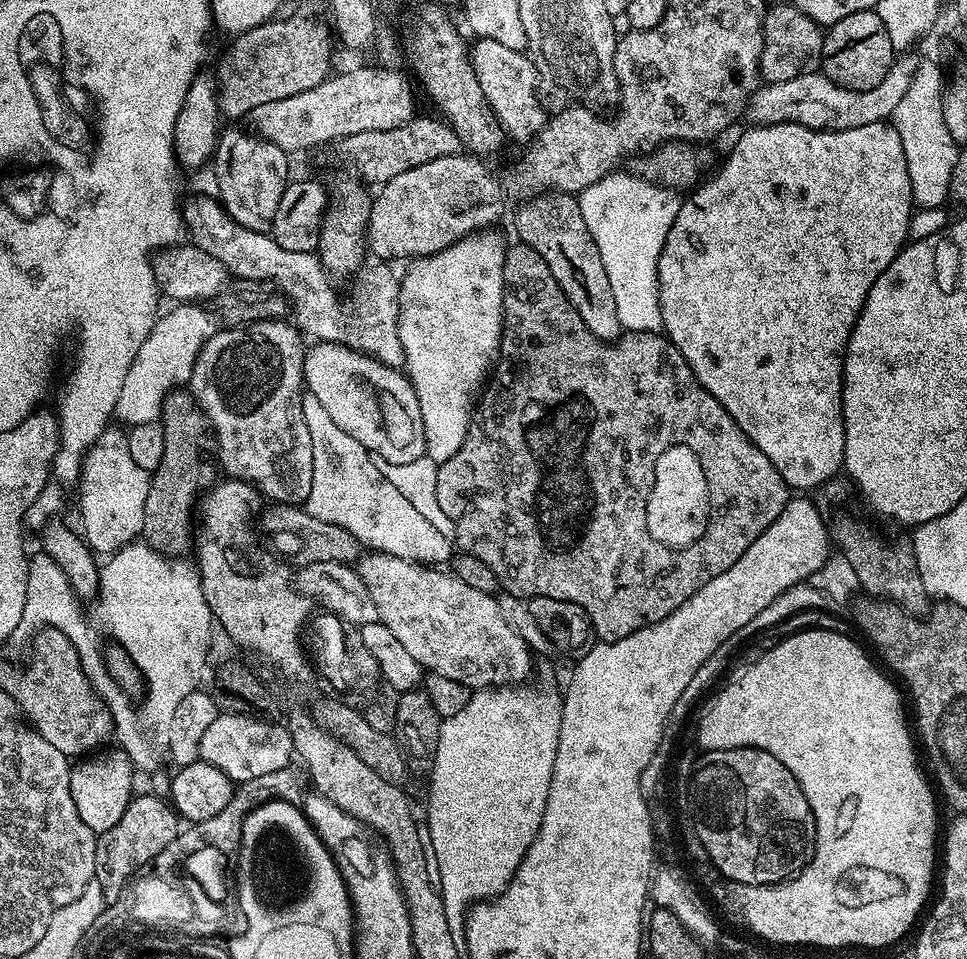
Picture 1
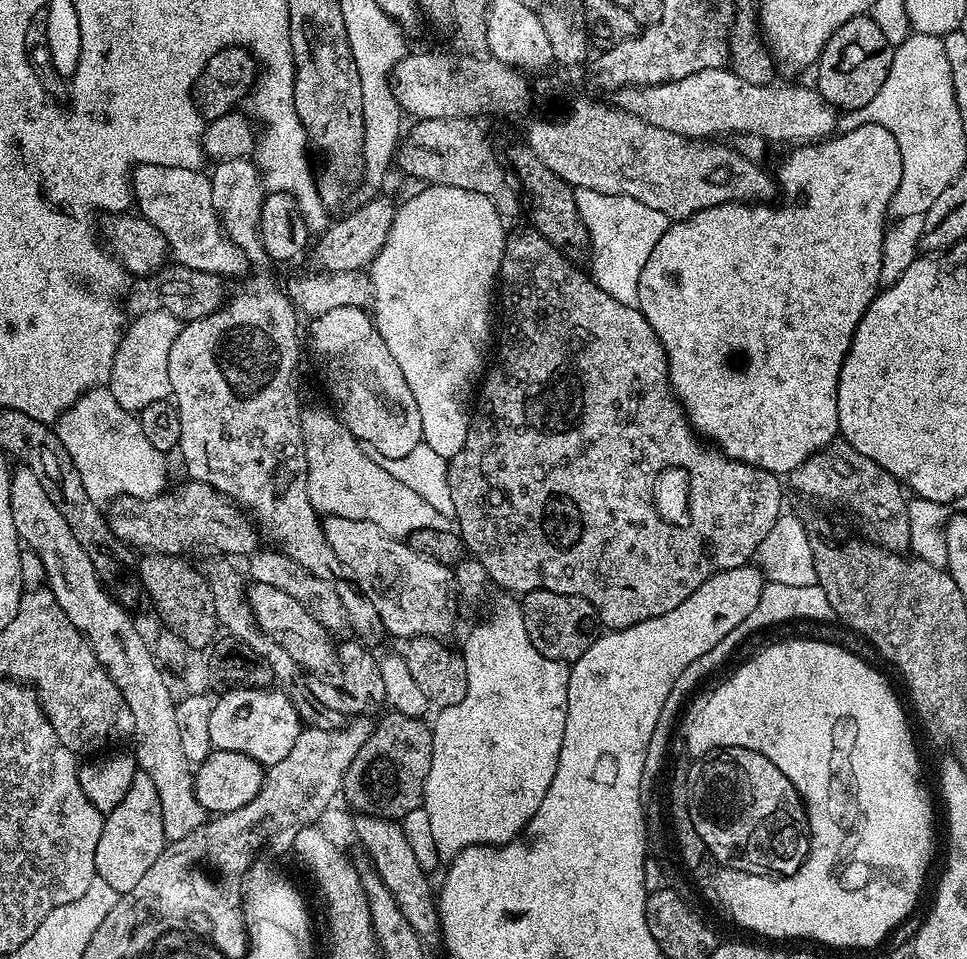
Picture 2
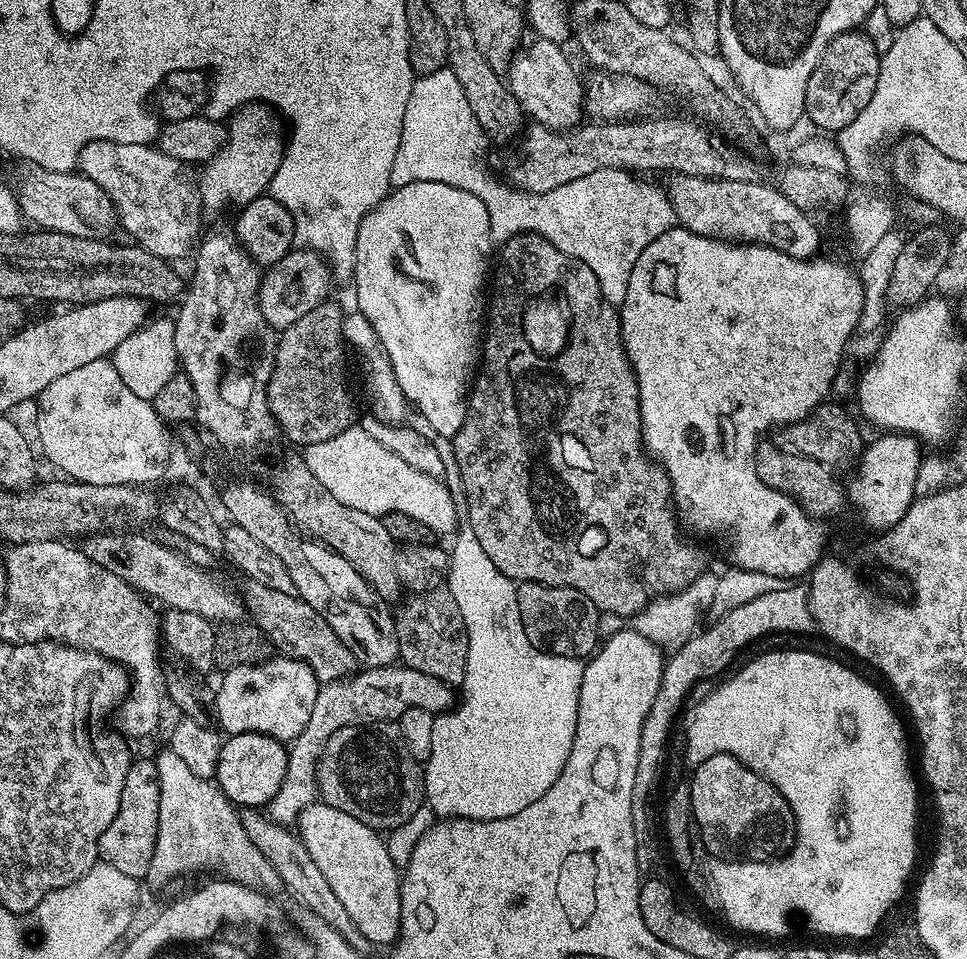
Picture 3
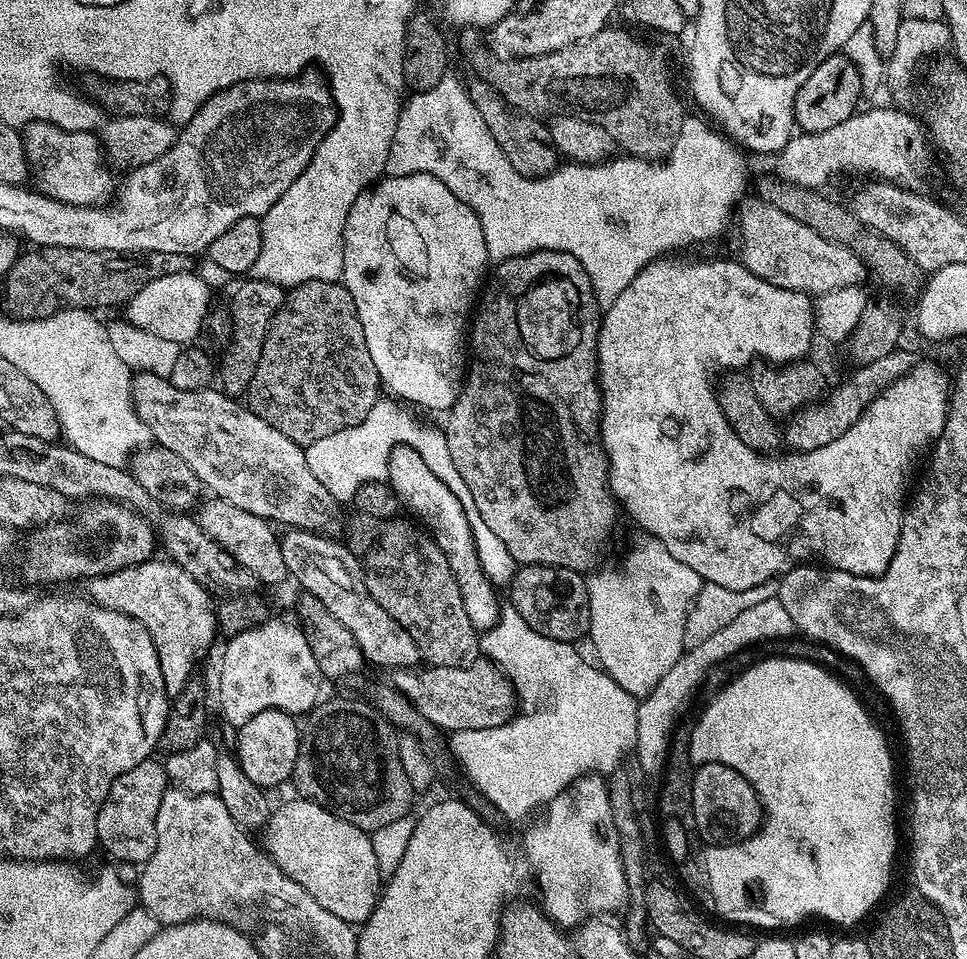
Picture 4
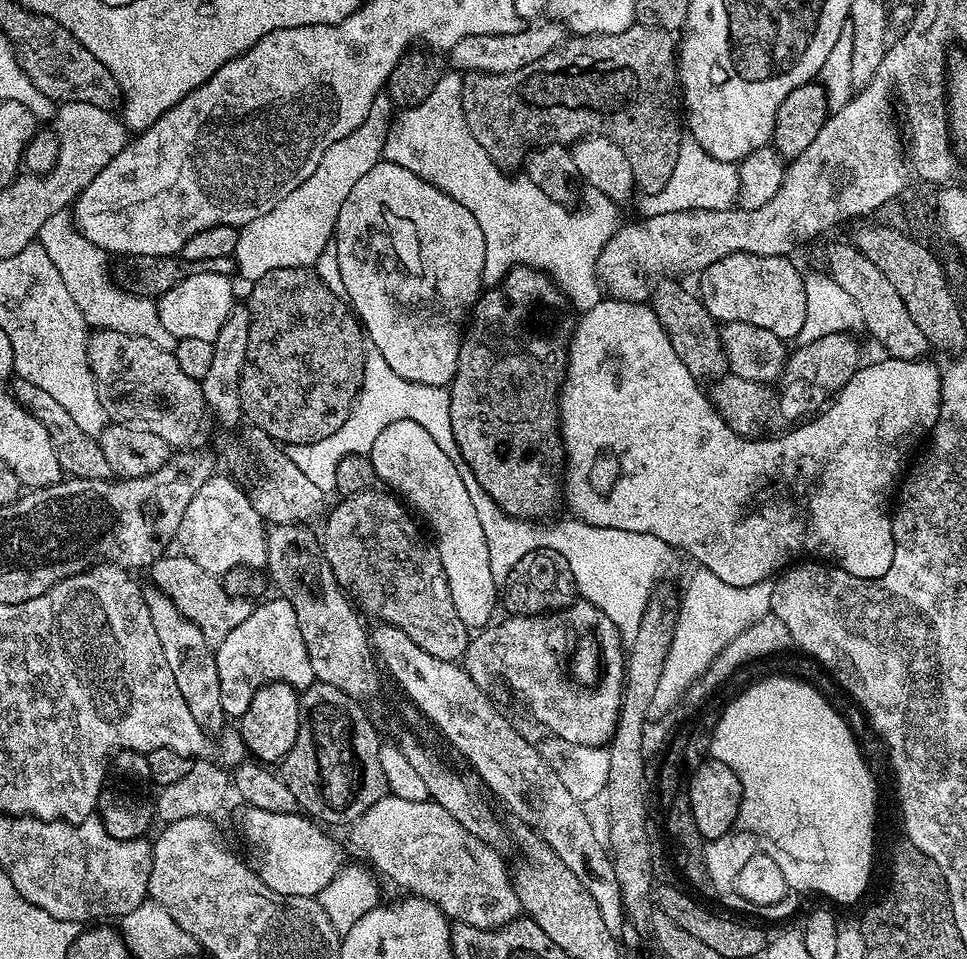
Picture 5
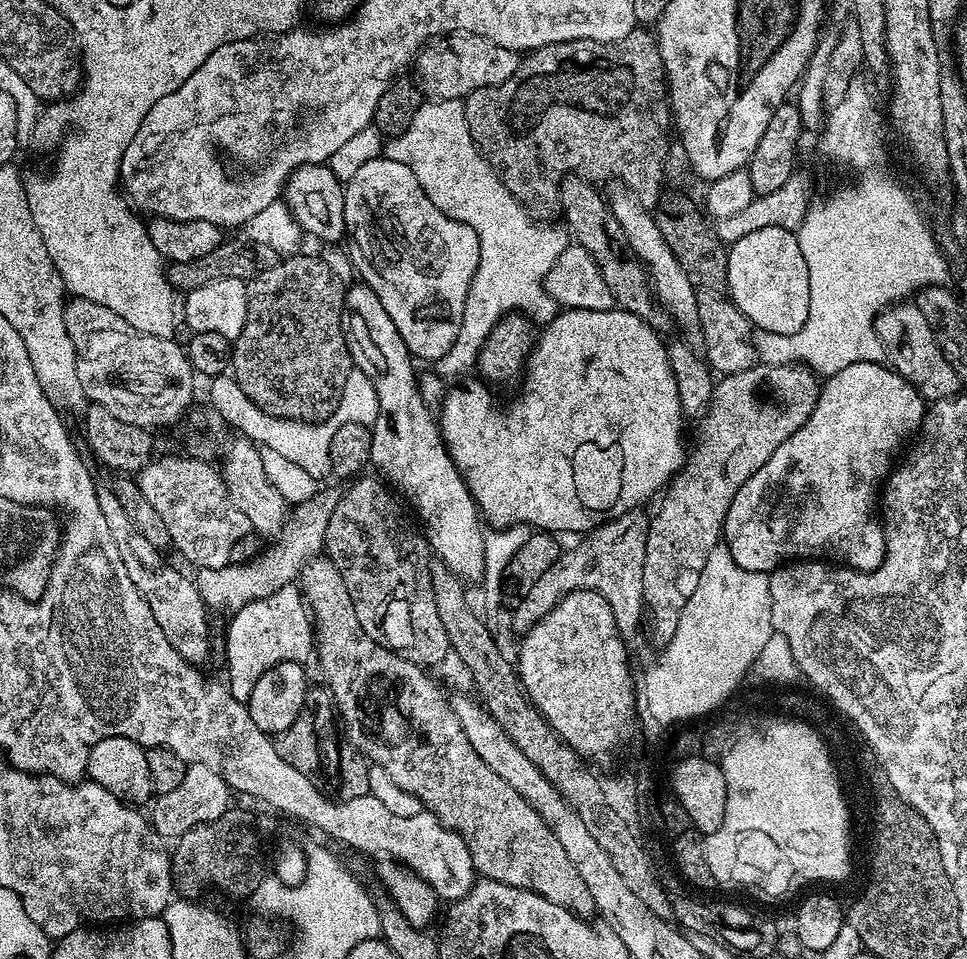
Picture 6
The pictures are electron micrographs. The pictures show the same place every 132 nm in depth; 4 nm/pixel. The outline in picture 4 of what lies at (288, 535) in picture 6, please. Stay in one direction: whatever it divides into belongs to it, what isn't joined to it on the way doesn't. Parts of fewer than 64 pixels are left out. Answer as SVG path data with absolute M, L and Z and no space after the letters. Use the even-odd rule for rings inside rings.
M153 558L147 560L145 564L135 564L133 568L123 568L105 576L91 577L87 581L86 587L88 587L87 595L92 603L126 614L147 630L154 642L154 650L158 654L164 689L172 698L182 694L186 682L193 675L192 667L195 666L196 659L206 655L208 647L215 642L216 636L218 637L216 610L213 597L209 592L201 584L194 582L194 578L190 578L190 574L186 574L186 570L182 570L182 566L173 564L167 558Z

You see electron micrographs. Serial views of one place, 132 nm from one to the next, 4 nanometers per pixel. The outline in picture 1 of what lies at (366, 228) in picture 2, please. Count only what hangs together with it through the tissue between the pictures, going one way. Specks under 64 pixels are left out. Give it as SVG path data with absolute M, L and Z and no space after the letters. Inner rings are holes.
M457 154L446 158L434 158L434 162L426 162L422 166L414 166L414 170L406 170L402 174L397 174L395 178L390 178L390 182L379 185L372 201L372 209L368 218L368 228L366 231L366 248L369 253L376 255L375 259L380 262L392 262L392 259L407 261L409 258L419 258L421 256L433 256L435 252L440 252L443 248L449 248L454 242L458 242L463 236L470 236L479 233L481 230L491 229L504 216L504 211L508 208L508 192L504 189L504 184L487 168L485 161L479 156L471 154Z

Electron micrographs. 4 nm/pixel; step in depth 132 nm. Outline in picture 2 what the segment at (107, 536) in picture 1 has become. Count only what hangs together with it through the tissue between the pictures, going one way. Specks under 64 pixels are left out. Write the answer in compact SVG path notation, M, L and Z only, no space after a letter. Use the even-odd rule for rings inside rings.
M92 388L79 396L74 406L67 408L56 421L54 429L96 504L108 506L121 496L148 500L169 487L169 457L159 452L154 442L142 434L139 415L118 406L118 398L114 398L111 388Z

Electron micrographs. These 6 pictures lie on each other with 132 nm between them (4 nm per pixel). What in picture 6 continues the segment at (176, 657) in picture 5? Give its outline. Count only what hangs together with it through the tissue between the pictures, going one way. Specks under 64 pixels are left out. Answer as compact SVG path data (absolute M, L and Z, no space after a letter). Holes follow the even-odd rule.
M97 487L98 506L102 506L102 518L106 518L106 526L110 530L110 538L114 538L114 546L118 546L118 555L122 557L122 566L126 566L126 574L130 574L130 582L138 586L138 594L146 598L146 606L154 613L158 626L162 626L162 634L166 634L166 642L186 658L188 664L197 666L208 656L208 615L210 609L204 603L202 594L196 589L196 581L191 575L183 576L172 564L164 561L165 553L159 548L150 546L134 525L126 510L122 510L122 502L112 493L111 487Z

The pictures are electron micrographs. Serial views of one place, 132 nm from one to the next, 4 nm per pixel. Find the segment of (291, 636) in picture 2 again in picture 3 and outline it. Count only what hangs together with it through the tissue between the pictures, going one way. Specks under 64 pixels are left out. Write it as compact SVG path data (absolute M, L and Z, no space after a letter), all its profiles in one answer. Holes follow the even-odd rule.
M116 530L98 532L87 537L82 550L98 566L118 574L137 592L151 598L157 605L174 612L189 612L213 622L234 624L246 616L244 598L228 584L223 584L207 568L200 568L188 561L187 555L175 552L148 536L128 536Z

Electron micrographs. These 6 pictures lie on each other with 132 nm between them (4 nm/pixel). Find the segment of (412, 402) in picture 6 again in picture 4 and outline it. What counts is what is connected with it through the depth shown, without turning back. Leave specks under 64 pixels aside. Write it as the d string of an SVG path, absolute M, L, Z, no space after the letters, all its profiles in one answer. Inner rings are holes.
M409 446L393 448L386 482L400 499L401 505L413 512L411 515L427 529L442 550L442 554L446 554L446 562L450 562L450 570L458 582L458 590L462 590L462 606L466 606L466 618L470 618L477 630L487 630L495 626L496 620L500 617L502 604L501 601L496 601L497 587L480 568L480 555L462 502L458 502L458 498L448 489L446 482L440 480L440 475L430 470L430 466L420 457L418 450Z

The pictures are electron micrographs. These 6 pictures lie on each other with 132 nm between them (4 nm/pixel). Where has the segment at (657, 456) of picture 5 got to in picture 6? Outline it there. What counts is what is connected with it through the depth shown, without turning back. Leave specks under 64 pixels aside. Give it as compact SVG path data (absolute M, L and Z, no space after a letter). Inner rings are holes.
M617 307L611 308L609 312L570 308L561 311L549 324L543 325L542 331L536 337L536 345L528 356L526 371L522 376L524 392L518 393L504 409L496 408L496 400L492 397L493 389L479 379L472 380L469 384L460 384L457 388L449 387L445 391L442 403L439 405L440 412L438 408L440 437L444 440L454 466L462 474L485 521L493 520L496 523L493 525L496 526L527 525L553 534L561 534L560 532L587 534L605 520L613 520L627 512L637 511L644 506L640 504L646 503L652 495L655 497L663 493L686 459L686 444L684 448L686 417L684 407L680 405L678 382L672 373L669 349L666 344L664 348L660 340L663 340L661 333L649 326L645 320ZM883 363L851 364L840 372L827 377L820 389L820 397L816 403L814 414L810 414L806 426L802 426L802 430L790 434L790 438L786 438L786 442L782 442L782 446L778 446L778 450L774 450L774 454L770 454L770 462L766 462L751 476L734 498L734 502L730 502L730 510L724 519L722 540L728 553L738 562L738 566L742 566L747 572L771 574L775 568L801 558L827 558L829 561L839 562L845 568L855 568L858 572L873 572L884 561L884 526L878 515L878 501L882 496L882 485L887 481L897 463L896 451L900 447L903 449L919 433L925 411L926 401L918 389L910 386L910 382L906 382L898 373L892 371L891 367L885 366Z

